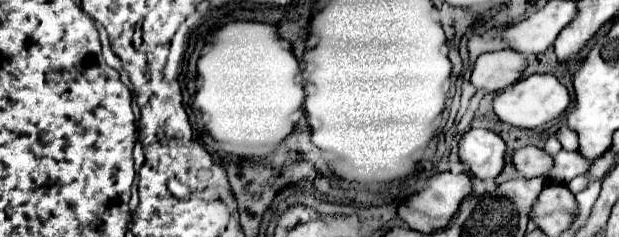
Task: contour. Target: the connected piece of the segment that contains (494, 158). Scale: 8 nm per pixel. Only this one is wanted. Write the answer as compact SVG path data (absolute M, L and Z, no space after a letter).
M471 129L459 141L459 159L477 179L495 179L505 163L505 141L489 129Z

